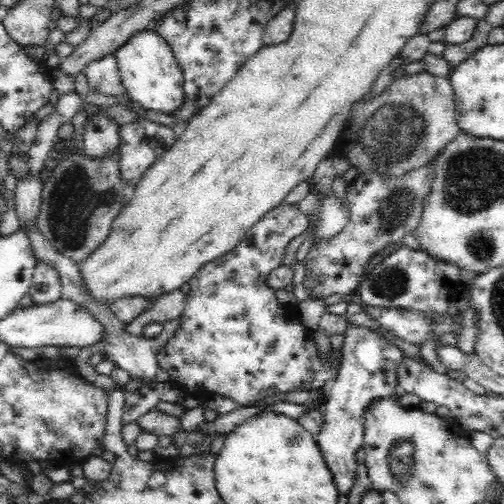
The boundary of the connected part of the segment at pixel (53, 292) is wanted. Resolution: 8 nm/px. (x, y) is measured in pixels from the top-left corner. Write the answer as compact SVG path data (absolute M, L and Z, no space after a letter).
M44 263L37 265L32 274L32 280L28 293L34 304L52 304L61 298L61 282L56 270Z

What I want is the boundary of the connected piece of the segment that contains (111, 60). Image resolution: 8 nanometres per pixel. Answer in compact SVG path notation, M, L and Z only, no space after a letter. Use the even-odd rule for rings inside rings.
M114 54L90 62L90 65L83 72L87 77L90 91L106 94L106 96L114 96L114 98L118 98L118 96L128 98L128 91L121 81L121 74L117 68Z

